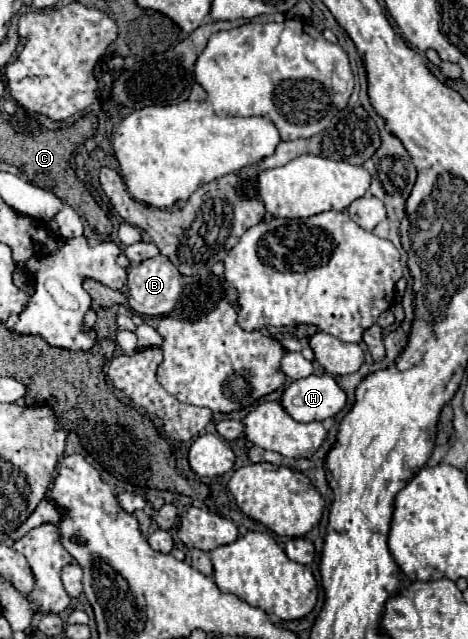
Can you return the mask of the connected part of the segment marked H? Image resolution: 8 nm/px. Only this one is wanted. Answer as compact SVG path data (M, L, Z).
M307 376L291 382L281 398L283 408L297 422L325 420L339 414L347 404L347 394L333 376Z

